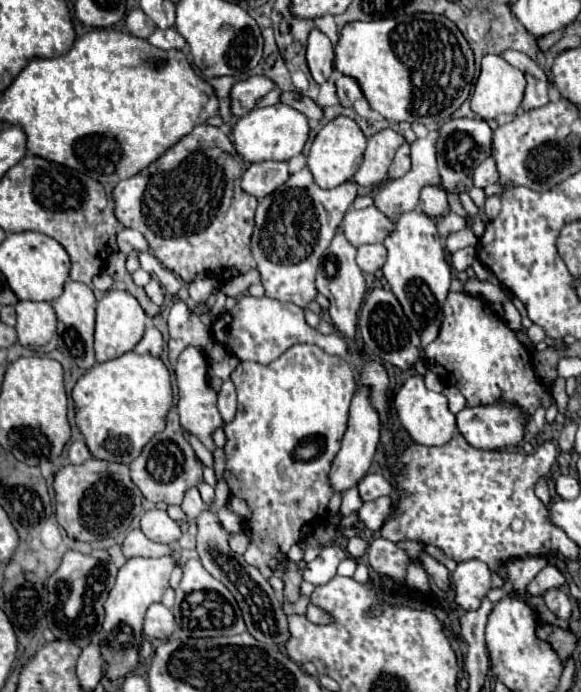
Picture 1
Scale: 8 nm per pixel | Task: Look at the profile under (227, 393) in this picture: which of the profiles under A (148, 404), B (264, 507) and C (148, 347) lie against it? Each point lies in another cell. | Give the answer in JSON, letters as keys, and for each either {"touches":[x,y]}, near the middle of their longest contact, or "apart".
{"A":"apart","B":{"touches":[236,400]},"C":"apart"}

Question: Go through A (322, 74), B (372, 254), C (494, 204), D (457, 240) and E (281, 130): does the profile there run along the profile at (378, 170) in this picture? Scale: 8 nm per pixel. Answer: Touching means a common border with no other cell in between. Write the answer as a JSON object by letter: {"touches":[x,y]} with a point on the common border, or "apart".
{"A":"apart","B":"apart","C":"apart","D":"apart","E":"apart"}

